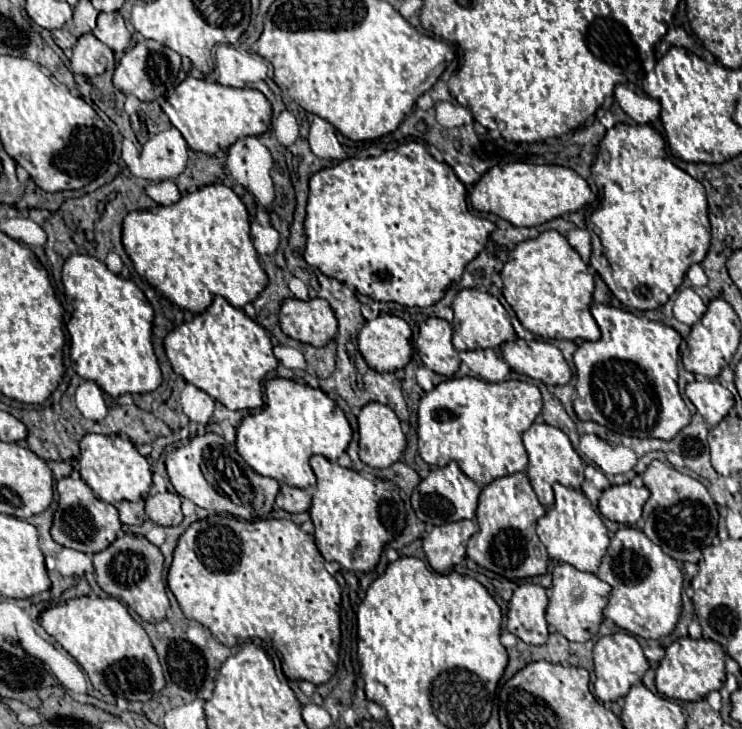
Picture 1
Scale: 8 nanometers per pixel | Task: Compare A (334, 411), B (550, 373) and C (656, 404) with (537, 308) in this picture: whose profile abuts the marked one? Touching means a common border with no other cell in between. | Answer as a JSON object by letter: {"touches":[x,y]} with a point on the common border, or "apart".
{"A":"apart","B":{"touches":[543,339]},"C":{"touches":[596,323]}}

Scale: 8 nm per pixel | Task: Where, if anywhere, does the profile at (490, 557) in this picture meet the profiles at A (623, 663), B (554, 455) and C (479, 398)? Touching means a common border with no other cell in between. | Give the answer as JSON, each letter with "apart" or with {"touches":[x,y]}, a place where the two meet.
{"A":"apart","B":{"touches":[534,490]},"C":{"touches":[503,476]}}

